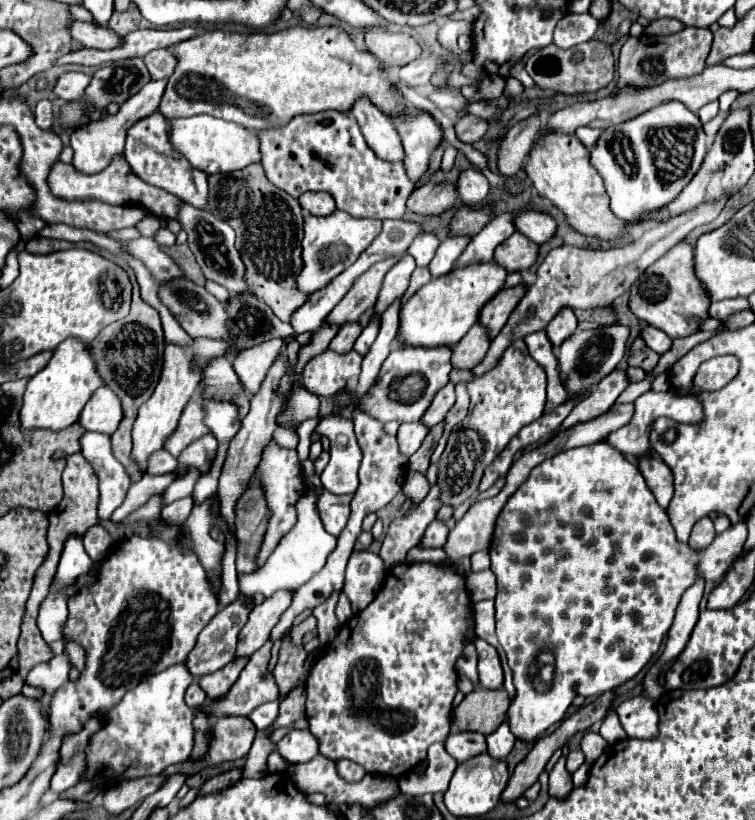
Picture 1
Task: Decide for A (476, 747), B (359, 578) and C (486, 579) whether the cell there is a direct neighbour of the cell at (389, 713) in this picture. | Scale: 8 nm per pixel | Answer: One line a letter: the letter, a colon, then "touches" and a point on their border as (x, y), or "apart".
A: touches (447, 735)
B: touches (371, 601)
C: touches (467, 591)

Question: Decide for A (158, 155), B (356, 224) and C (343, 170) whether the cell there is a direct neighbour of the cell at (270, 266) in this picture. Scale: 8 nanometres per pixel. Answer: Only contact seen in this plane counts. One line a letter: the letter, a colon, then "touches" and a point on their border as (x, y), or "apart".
A: touches (207, 191)
B: touches (301, 259)
C: touches (273, 183)

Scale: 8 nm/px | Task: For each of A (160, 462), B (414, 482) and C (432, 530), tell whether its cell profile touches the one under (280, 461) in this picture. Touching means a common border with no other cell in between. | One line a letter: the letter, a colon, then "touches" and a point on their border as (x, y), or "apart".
A: apart
B: apart
C: apart

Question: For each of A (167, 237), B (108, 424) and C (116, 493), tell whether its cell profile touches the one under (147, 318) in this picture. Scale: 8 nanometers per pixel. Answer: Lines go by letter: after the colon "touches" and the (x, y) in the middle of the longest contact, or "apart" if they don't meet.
A: apart
B: touches (120, 405)
C: touches (118, 460)

